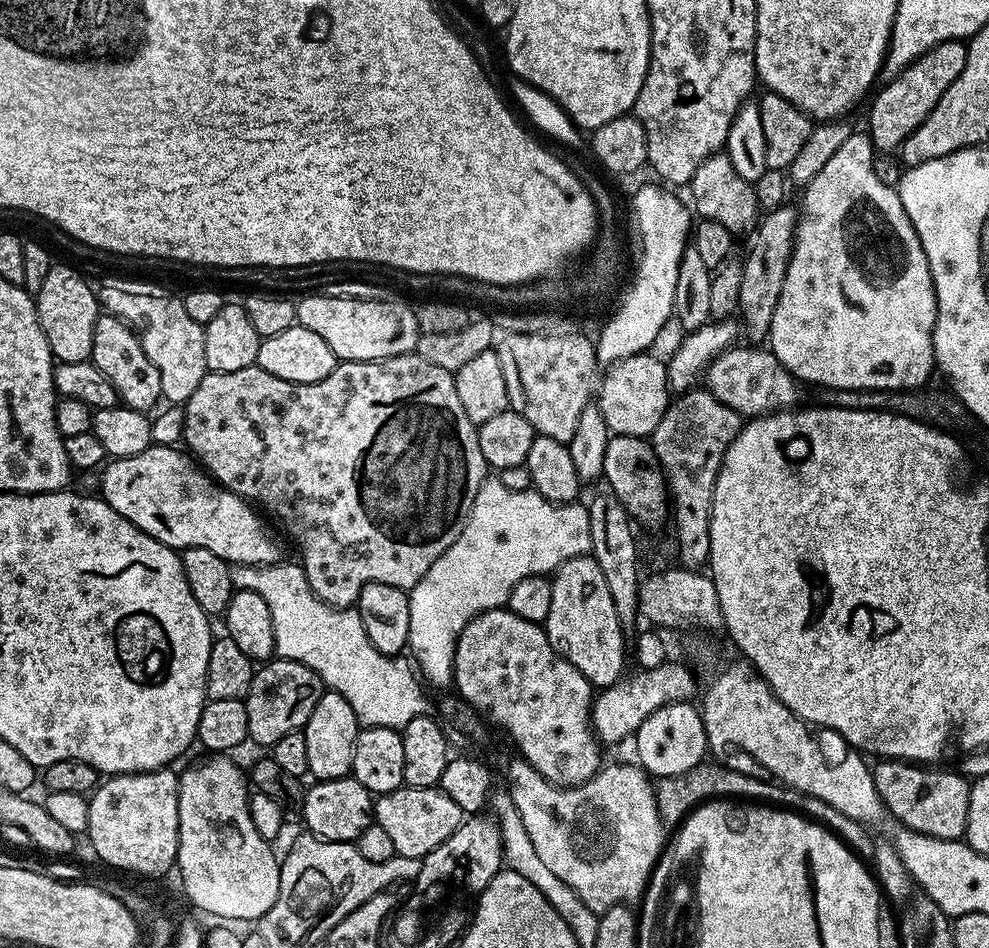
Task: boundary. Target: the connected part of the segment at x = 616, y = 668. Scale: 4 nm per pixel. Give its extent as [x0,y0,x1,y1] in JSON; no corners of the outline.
[542,554,626,689]

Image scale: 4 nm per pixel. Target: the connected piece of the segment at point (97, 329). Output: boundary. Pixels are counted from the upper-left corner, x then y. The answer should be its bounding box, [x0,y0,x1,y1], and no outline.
[90,314,162,413]

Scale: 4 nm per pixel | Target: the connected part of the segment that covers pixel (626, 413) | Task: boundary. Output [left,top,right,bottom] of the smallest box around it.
[598,352,670,437]

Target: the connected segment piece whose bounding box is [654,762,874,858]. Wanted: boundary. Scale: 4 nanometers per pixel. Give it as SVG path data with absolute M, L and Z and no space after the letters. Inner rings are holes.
M701 762L682 774L662 776L655 781L656 805L660 821L664 823L665 829L679 829L686 817L705 802L711 802L717 798L739 798L744 802L759 802L765 806L775 806L789 812L796 812L800 816L806 816L822 825L823 828L827 828L835 836L839 836L857 856L871 857L874 840L873 837L868 837L869 829L854 818L846 818L846 814L834 810L834 806L779 782L773 782L771 779L759 780L756 776L747 776L746 773L739 772L736 768L727 768L724 764L708 763Z

